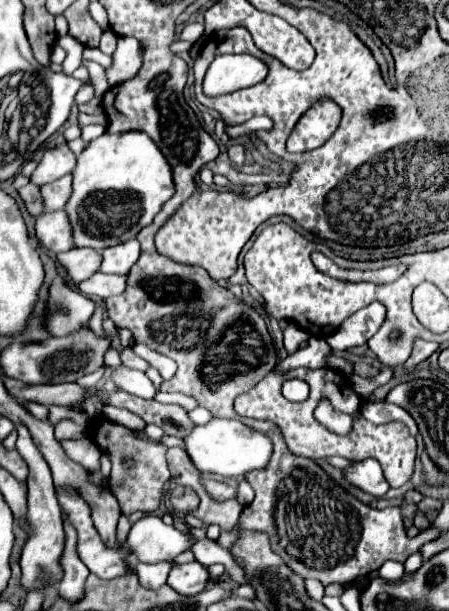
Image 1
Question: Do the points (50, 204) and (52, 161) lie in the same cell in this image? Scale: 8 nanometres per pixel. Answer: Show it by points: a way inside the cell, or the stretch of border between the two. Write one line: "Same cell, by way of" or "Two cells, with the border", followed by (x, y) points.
Two cells, with the border (41, 187), (45, 184), (50, 184), (51, 182), (54, 182), (55, 180), (58, 180), (59, 178), (66, 176), (67, 174), (72, 173)

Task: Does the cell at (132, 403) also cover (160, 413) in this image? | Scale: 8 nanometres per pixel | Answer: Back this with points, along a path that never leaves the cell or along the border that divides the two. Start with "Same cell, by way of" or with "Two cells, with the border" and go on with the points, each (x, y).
Same cell, by way of (145, 406)

